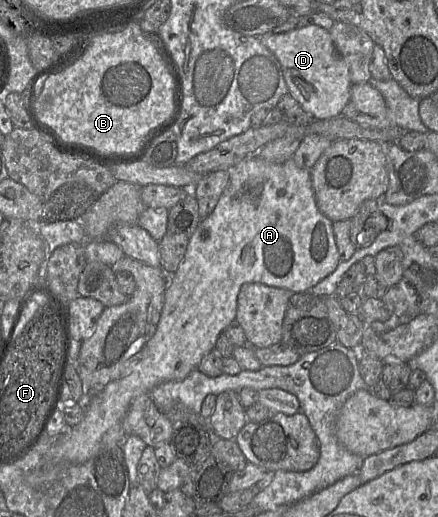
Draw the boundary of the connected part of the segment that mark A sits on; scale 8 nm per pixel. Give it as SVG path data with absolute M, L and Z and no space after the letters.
M251 155L251 156L245 157L244 159L237 162L234 166L229 168L228 171L229 171L229 182L228 182L226 188L224 189L223 193L221 194L221 196L218 200L218 203L216 204L213 211L205 219L200 221L198 227L193 232L193 234L190 236L188 247L186 249L186 253L184 255L183 260L179 264L178 269L176 270L176 272L174 274L169 275L168 285L167 285L165 295L164 295L164 304L163 304L160 320L159 320L159 323L157 325L157 329L156 329L155 334L153 335L152 338L150 338L148 340L145 347L141 350L141 360L133 367L132 371L128 375L126 375L125 377L118 379L118 380L115 380L115 381L112 381L112 382L109 382L107 385L105 385L103 387L103 389L101 389L98 392L95 392L95 393L87 393L86 392L86 399L83 401L84 406L85 406L85 414L84 414L83 419L77 425L72 426L72 427L67 427L66 431L63 434L49 435L49 436L59 436L59 438L49 448L49 450L43 455L43 457L41 458L39 463L33 469L30 469L30 471L26 472L26 482L30 486L45 486L46 484L51 483L54 480L57 480L58 478L60 478L62 476L62 473L64 473L69 467L72 467L74 465L83 464L83 463L87 462L88 460L96 457L101 452L112 449L113 447L122 447L122 445L123 445L123 443L124 443L124 441L127 437L127 435L126 435L126 433L125 433L125 431L122 427L122 420L123 420L126 412L128 411L129 406L130 406L131 402L133 401L133 399L136 398L137 396L141 395L141 394L150 393L150 391L153 388L155 388L156 386L158 386L162 383L169 382L169 381L181 381L181 380L185 379L194 369L196 369L198 367L198 365L201 362L201 360L203 359L203 357L215 348L216 341L217 341L220 333L222 333L224 330L226 330L228 325L232 321L234 321L234 319L236 319L237 298L238 298L239 290L240 290L240 288L243 284L256 282L256 283L261 283L261 284L271 286L271 287L283 288L283 289L290 291L291 293L304 293L304 292L311 291L312 287L314 287L317 283L319 283L322 279L327 277L329 274L333 273L334 270L336 269L336 267L338 266L340 259L339 259L339 252L338 252L338 249L337 249L337 246L336 246L336 243L335 243L335 237L334 237L334 233L333 233L333 222L330 219L328 219L325 215L323 215L316 205L316 201L315 201L315 197L314 197L314 190L313 190L313 187L312 187L312 181L311 181L309 169L303 169L303 168L298 167L295 164L293 158L290 158L290 159L288 159L288 160L282 162L282 163L271 163L271 162L267 162L267 161L263 160L262 158L258 157L257 155Z

